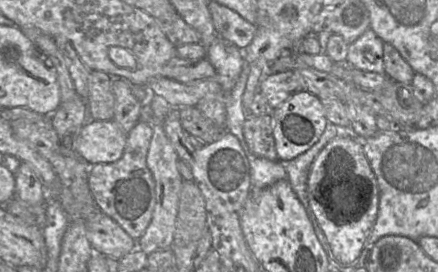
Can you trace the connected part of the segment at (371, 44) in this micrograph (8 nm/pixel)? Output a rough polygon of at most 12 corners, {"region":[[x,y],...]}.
{"region":[[371,29],[349,44],[346,63],[384,74],[384,41]]}

